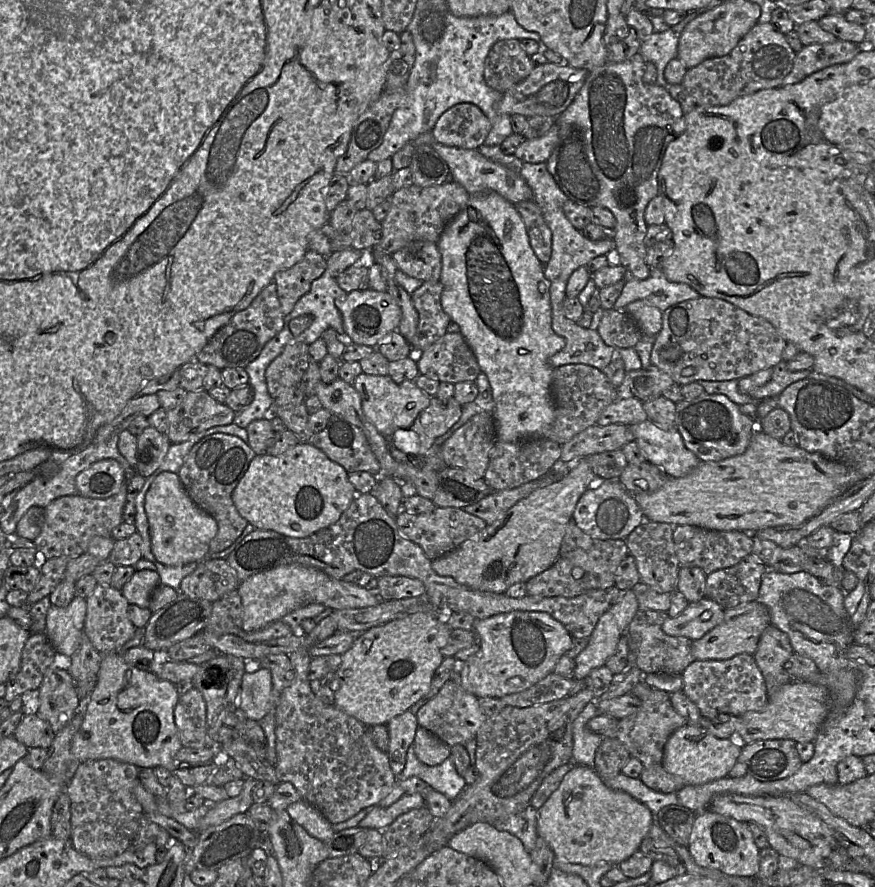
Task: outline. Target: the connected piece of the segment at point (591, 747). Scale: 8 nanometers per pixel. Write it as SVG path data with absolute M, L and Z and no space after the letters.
M596 701L588 703L573 723L573 762L594 768L595 754L602 742L600 734L591 731L587 724L599 715Z

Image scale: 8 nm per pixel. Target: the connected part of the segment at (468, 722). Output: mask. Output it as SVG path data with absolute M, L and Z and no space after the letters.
M449 679L444 683L439 692L426 702L415 714L418 725L425 728L447 745L466 745L477 736L477 732L487 719L481 710L479 698L467 692L462 686Z

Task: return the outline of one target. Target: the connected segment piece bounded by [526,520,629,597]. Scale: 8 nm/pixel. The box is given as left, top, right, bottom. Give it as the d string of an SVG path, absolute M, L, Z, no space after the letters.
M571 520L566 527L557 560L551 567L526 582L527 595L575 597L588 590L615 586L616 570L628 554L629 549L624 540L593 538Z

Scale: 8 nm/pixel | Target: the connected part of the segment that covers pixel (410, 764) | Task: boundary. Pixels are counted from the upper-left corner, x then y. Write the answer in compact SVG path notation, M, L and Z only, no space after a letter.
M413 744L407 750L405 767L396 776L396 780L405 780L412 776L424 780L432 789L444 794L451 801L466 787L466 781L458 774L452 757L449 756L439 765L429 766L417 758Z

